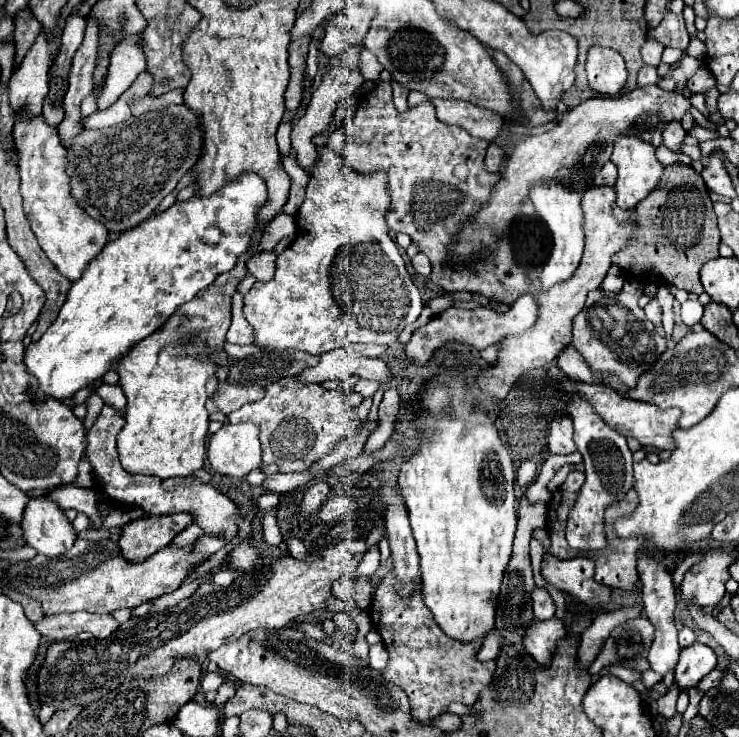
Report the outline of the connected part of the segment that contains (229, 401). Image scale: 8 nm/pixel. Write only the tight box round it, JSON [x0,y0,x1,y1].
[214,381,264,415]

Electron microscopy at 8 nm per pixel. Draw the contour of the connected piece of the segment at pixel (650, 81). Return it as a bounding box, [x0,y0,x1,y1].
[638,65,658,87]

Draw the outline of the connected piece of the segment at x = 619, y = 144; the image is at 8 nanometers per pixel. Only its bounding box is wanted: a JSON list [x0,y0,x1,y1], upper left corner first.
[612,137,664,209]

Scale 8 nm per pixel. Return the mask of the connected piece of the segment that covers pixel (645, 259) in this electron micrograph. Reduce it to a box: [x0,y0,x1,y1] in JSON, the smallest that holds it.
[612,207,720,295]

